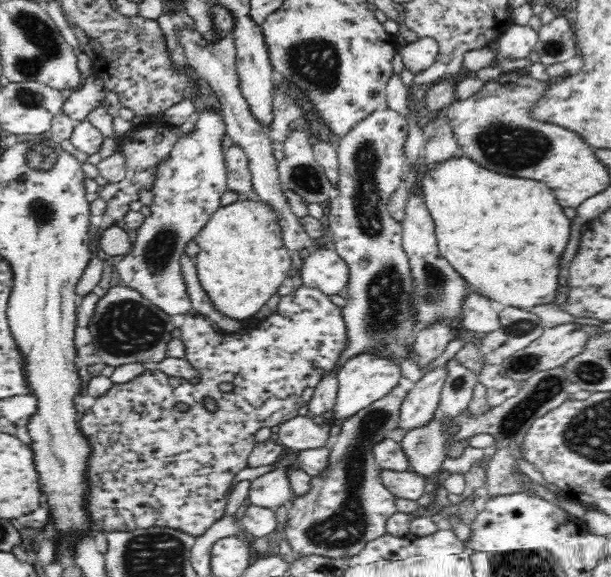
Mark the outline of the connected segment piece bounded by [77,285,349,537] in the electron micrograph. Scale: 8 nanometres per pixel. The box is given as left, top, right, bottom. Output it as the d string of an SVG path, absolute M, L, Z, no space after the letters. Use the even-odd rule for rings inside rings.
M304 285L298 290L292 292L289 296L282 296L276 312L266 317L262 324L258 324L258 328L249 330L242 328L234 333L216 333L210 320L204 316L195 314L187 314L184 324L181 327L182 336L180 342L186 347L186 360L192 364L196 372L200 373L200 382L192 384L185 378L176 376L167 376L162 372L155 372L152 367L144 369L142 374L136 376L122 384L114 383L110 390L96 399L93 406L86 410L77 422L79 429L88 439L91 455L88 457L87 471L85 472L85 480L87 480L87 512L89 512L90 530L103 531L107 530L132 532L138 528L166 527L175 528L176 530L185 532L194 537L204 535L204 532L212 526L217 520L224 517L224 508L228 502L230 493L232 492L232 480L237 472L248 468L248 457L253 451L254 433L260 428L272 427L279 425L282 421L294 418L298 415L298 410L304 405L302 394L306 388L315 388L316 384L322 380L322 376L326 376L328 372L336 370L338 360L340 360L340 352L348 345L347 327L342 315L342 310L336 304L330 301L330 298L320 292L320 290L309 288ZM222 382L230 382L233 384L232 392L222 392L219 390L218 384ZM211 398L216 403L216 412L209 412L204 406L204 399Z

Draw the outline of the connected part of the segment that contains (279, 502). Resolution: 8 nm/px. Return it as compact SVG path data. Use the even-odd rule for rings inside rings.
M285 451L275 463L276 468L250 481L248 504L276 511L279 506L288 505L295 497L287 472L298 467L297 453Z

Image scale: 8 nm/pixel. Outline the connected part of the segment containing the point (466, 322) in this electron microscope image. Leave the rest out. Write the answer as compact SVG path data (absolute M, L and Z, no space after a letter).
M471 293L462 308L462 326L472 334L488 333L501 328L500 311L504 309L486 296Z

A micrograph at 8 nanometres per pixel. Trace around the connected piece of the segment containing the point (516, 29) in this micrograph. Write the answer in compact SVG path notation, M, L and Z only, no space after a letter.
M512 23L499 36L498 52L508 59L533 58L538 35L529 25Z

